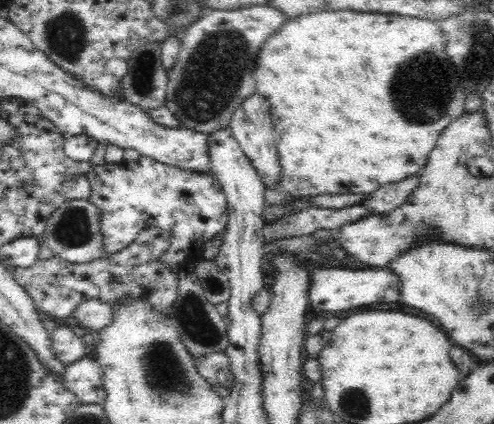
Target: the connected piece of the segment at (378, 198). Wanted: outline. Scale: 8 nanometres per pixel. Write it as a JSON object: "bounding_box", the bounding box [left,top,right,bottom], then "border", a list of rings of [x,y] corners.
{"bounding_box":[363,172,419,216],"border":[[[418,172],[405,176],[405,179],[397,181],[397,183],[382,185],[379,190],[369,194],[367,201],[363,205],[377,216],[385,216],[386,213],[403,205],[417,188],[419,182]]]}

